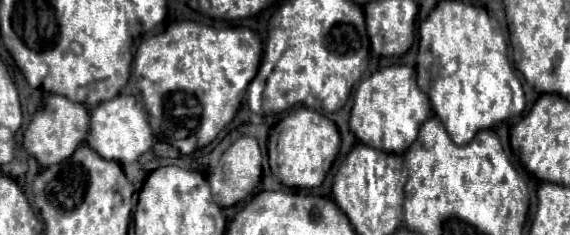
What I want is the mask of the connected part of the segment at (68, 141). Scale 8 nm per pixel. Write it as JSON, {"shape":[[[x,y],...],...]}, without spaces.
{"shape":[[[48,94],[44,98],[44,106],[34,114],[30,126],[24,132],[24,148],[42,164],[42,166],[52,166],[62,160],[68,160],[78,144],[86,140],[88,134],[88,110],[82,104],[70,102],[64,96],[58,94]]]}

